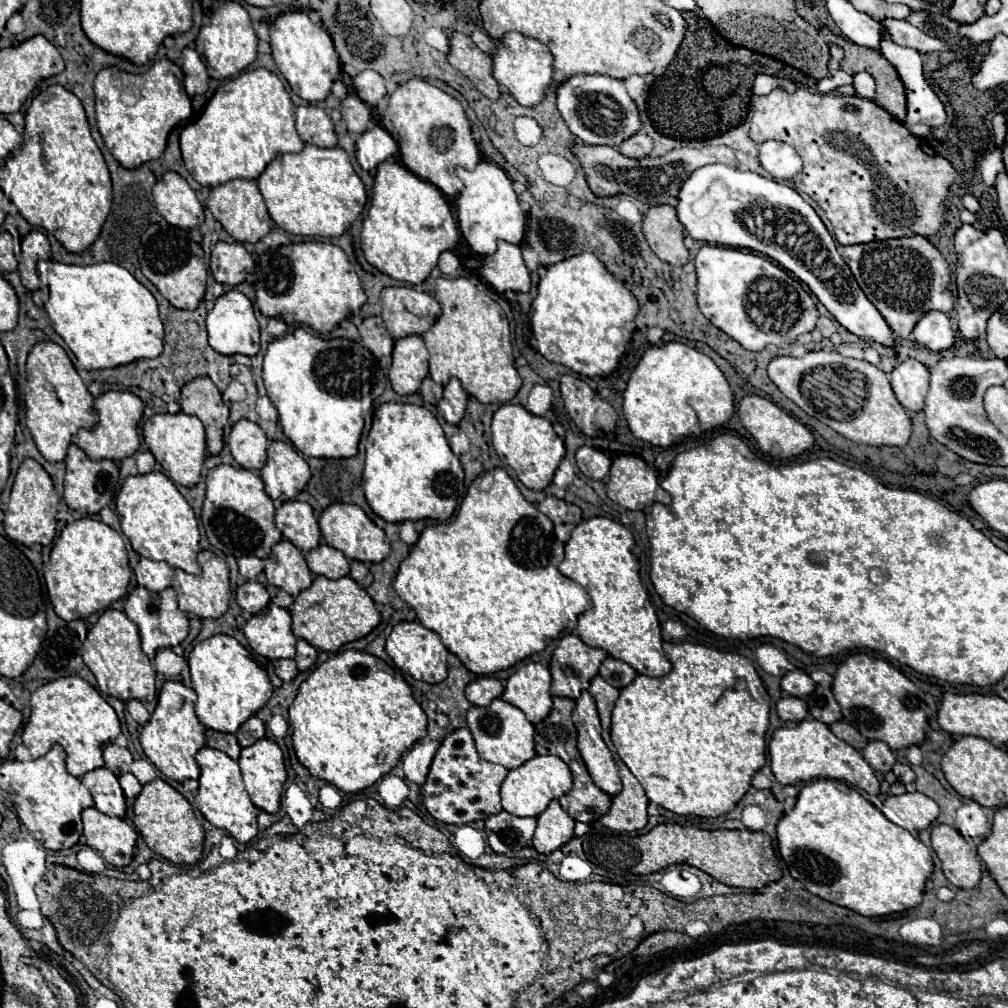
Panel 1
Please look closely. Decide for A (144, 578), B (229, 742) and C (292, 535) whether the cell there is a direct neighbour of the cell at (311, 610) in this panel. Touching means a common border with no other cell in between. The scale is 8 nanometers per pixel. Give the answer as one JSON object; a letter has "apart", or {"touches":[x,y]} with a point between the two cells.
{"A":"apart","B":"apart","C":"apart"}

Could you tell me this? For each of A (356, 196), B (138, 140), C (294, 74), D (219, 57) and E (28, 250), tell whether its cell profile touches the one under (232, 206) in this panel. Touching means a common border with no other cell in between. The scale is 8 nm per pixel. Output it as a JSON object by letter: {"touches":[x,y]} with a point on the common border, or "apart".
{"A":{"touches":[265,203]},"B":"apart","C":"apart","D":"apart","E":"apart"}

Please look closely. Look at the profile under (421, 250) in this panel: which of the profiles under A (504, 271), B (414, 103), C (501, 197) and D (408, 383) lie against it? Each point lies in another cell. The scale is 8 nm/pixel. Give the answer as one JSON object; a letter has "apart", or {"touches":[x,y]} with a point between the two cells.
{"A":"apart","B":{"touches":[421,177]},"C":{"touches":[458,228]},"D":"apart"}

